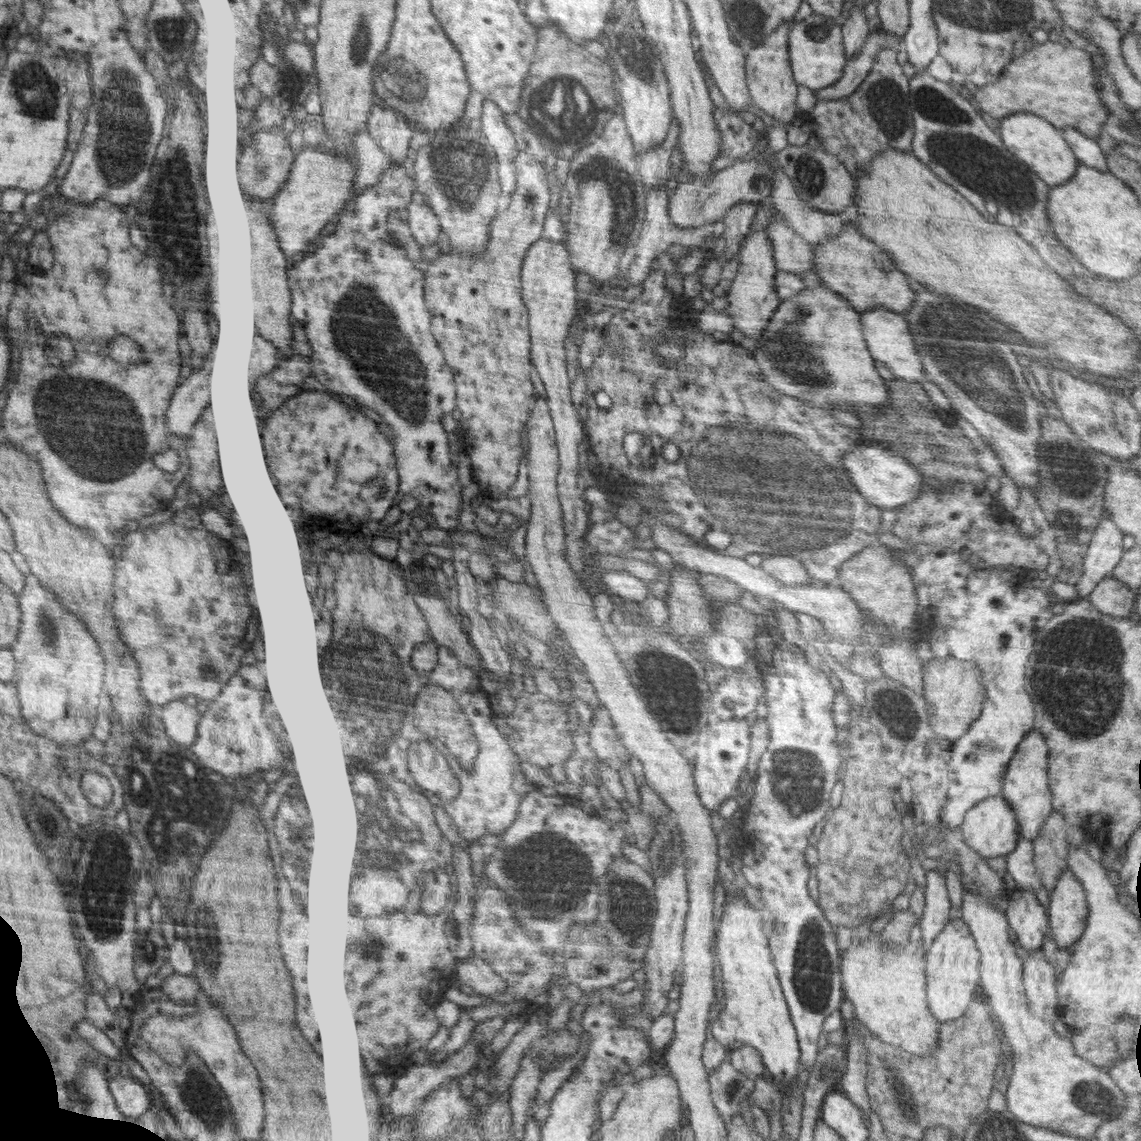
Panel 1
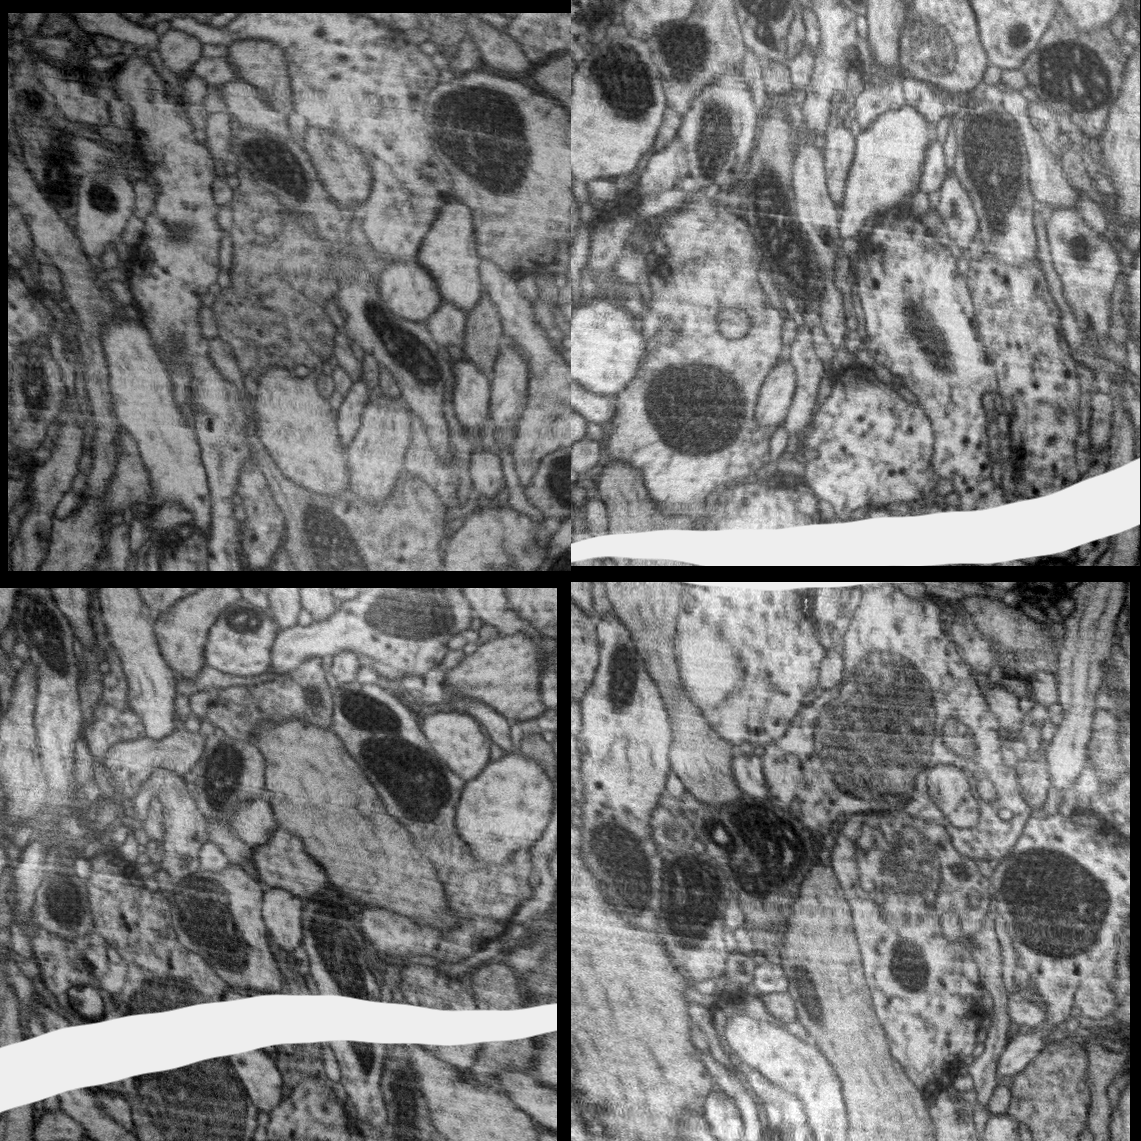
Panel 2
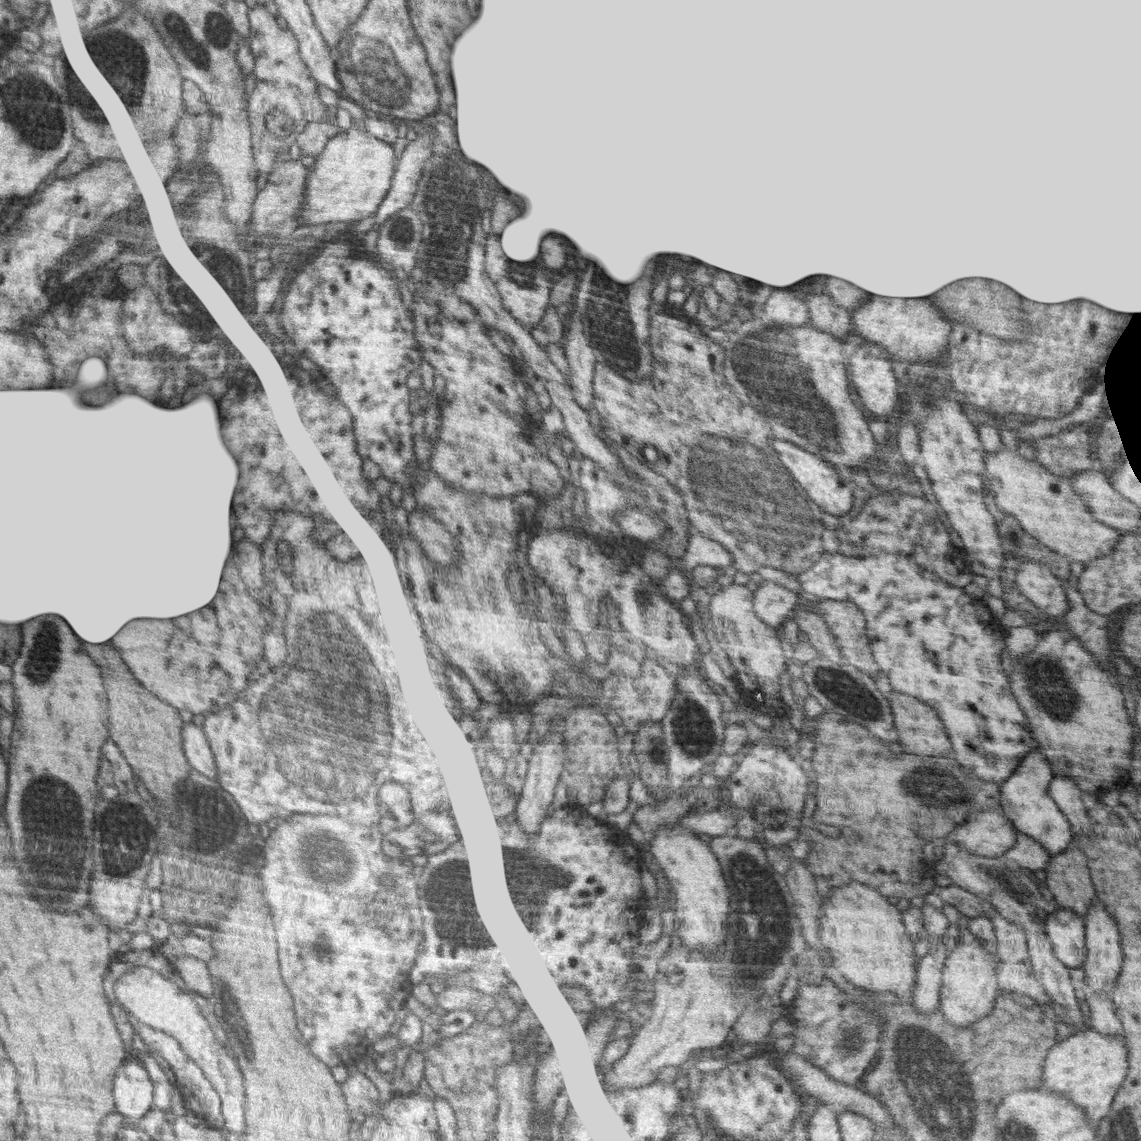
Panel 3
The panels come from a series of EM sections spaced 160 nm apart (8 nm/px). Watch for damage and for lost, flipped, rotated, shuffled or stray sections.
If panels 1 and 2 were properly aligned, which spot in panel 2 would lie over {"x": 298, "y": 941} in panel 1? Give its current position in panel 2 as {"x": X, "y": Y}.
{"x": 877, "y": 957}

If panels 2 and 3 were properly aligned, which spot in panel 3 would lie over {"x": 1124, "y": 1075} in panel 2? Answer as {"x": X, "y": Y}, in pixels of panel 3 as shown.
{"x": 542, "y": 1058}

